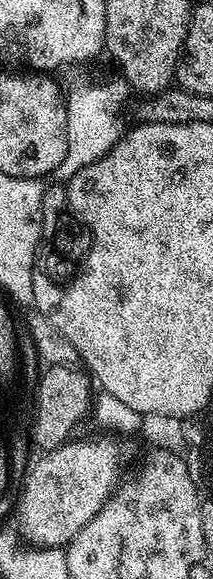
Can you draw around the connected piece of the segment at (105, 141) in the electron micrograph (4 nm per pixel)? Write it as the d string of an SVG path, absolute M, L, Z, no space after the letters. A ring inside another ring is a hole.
M87 83L84 87L75 87L65 95L67 104L67 148L57 175L60 180L70 181L85 165L93 165L113 145L117 145L123 136L125 124L119 116L119 99L107 87L99 83Z

